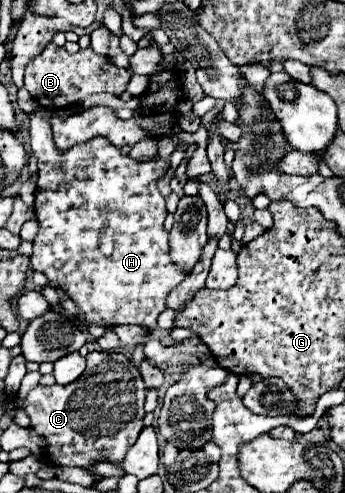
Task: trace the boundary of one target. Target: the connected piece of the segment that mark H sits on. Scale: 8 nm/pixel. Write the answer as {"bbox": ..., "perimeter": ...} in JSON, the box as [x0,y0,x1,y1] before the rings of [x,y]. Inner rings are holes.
{"bbox":[28,109,188,331],"perimeter":[[[36,109],[34,113],[28,115],[30,117],[30,147],[32,147],[32,153],[36,155],[38,159],[38,189],[36,189],[36,201],[34,201],[34,213],[36,213],[36,219],[40,223],[40,229],[38,229],[38,235],[34,239],[34,253],[32,253],[32,269],[34,271],[42,271],[50,283],[56,283],[60,285],[70,297],[72,301],[76,303],[78,307],[78,321],[80,325],[102,325],[106,329],[112,329],[116,325],[122,325],[122,323],[134,323],[134,325],[140,325],[140,327],[146,327],[148,331],[154,331],[158,327],[156,323],[156,317],[166,309],[166,297],[168,293],[178,287],[188,275],[184,275],[184,271],[180,271],[180,267],[176,267],[176,263],[172,263],[170,255],[168,255],[168,231],[164,229],[164,219],[166,219],[166,203],[164,203],[164,197],[160,195],[158,187],[156,187],[156,179],[162,177],[170,163],[164,163],[160,157],[154,159],[154,161],[134,161],[126,155],[120,153],[120,149],[112,147],[112,143],[108,143],[108,139],[104,137],[96,137],[96,139],[90,139],[88,143],[78,143],[76,147],[60,153],[56,147],[54,147],[54,141],[52,141],[52,129],[50,129],[50,111],[48,109]]]}

